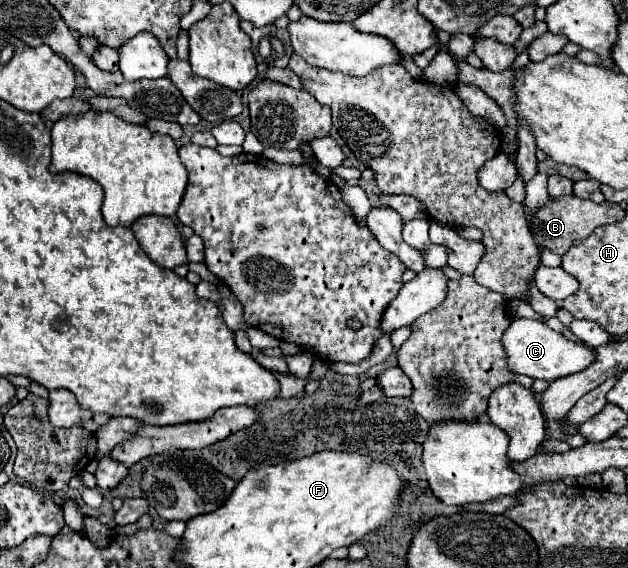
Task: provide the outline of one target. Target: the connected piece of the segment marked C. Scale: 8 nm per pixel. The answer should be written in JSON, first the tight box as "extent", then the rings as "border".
{"extent":[501,318,593,382],"border":[[[513,318],[509,328],[501,336],[501,344],[507,354],[507,364],[513,372],[525,374],[531,378],[541,378],[553,382],[557,378],[581,372],[593,362],[593,354],[587,346],[579,346],[565,338],[563,334],[551,330],[541,320],[527,320],[527,318]]]}

